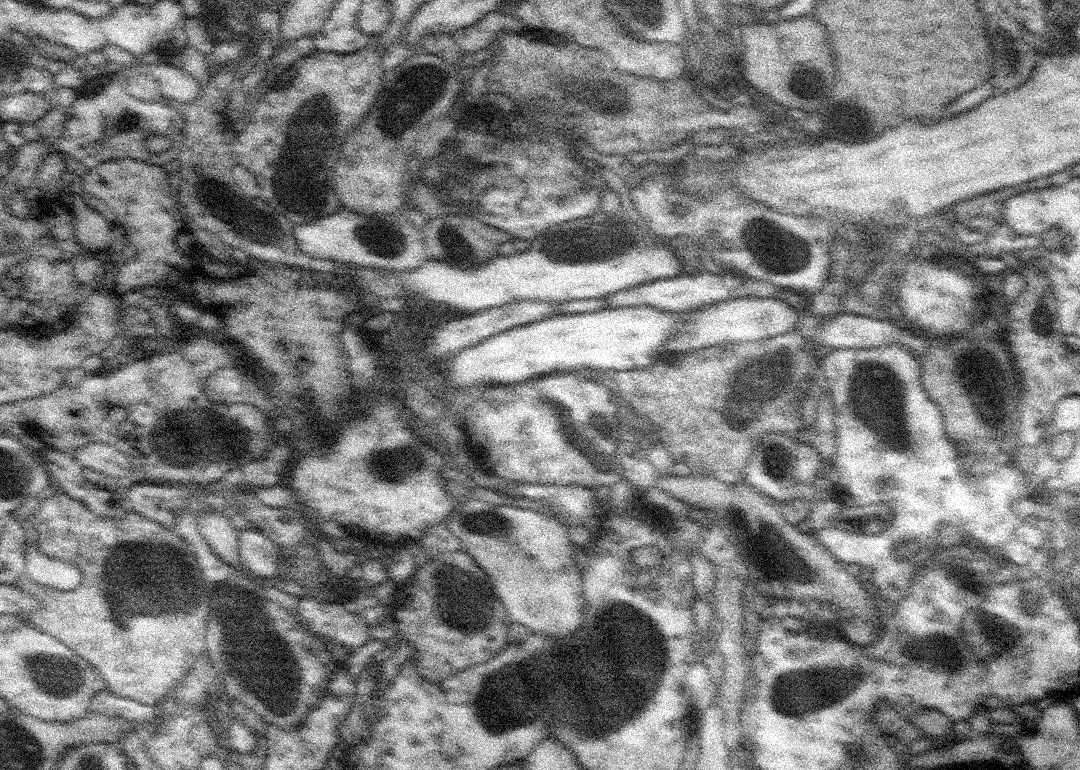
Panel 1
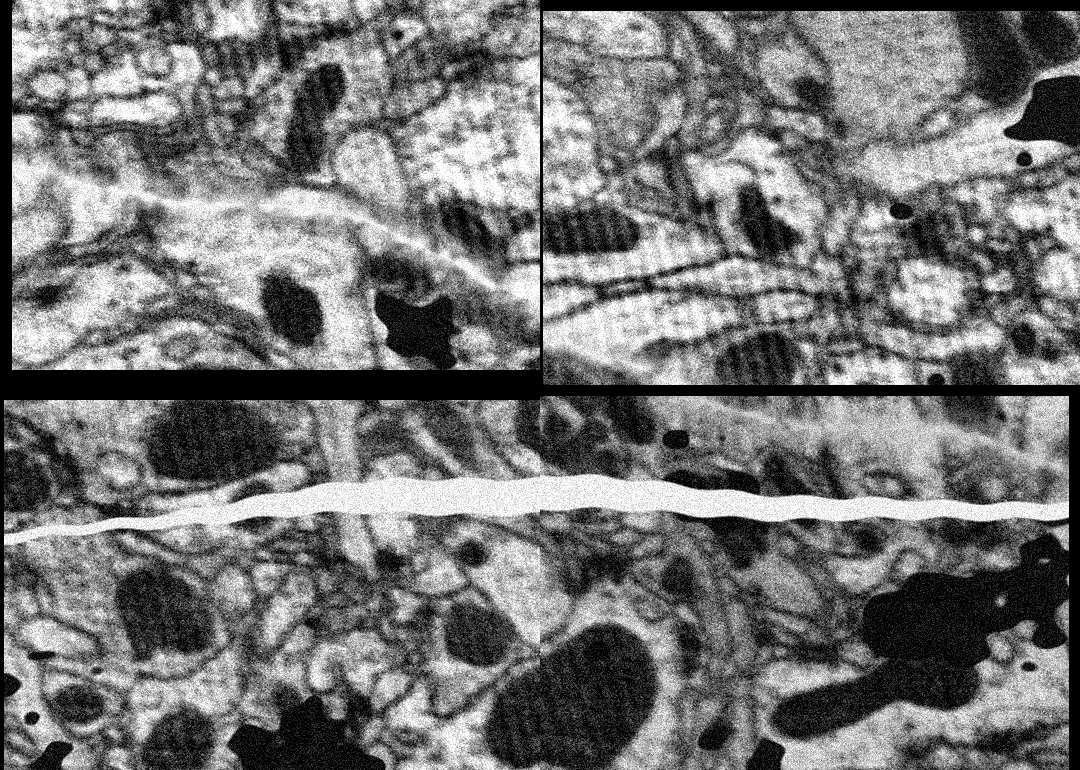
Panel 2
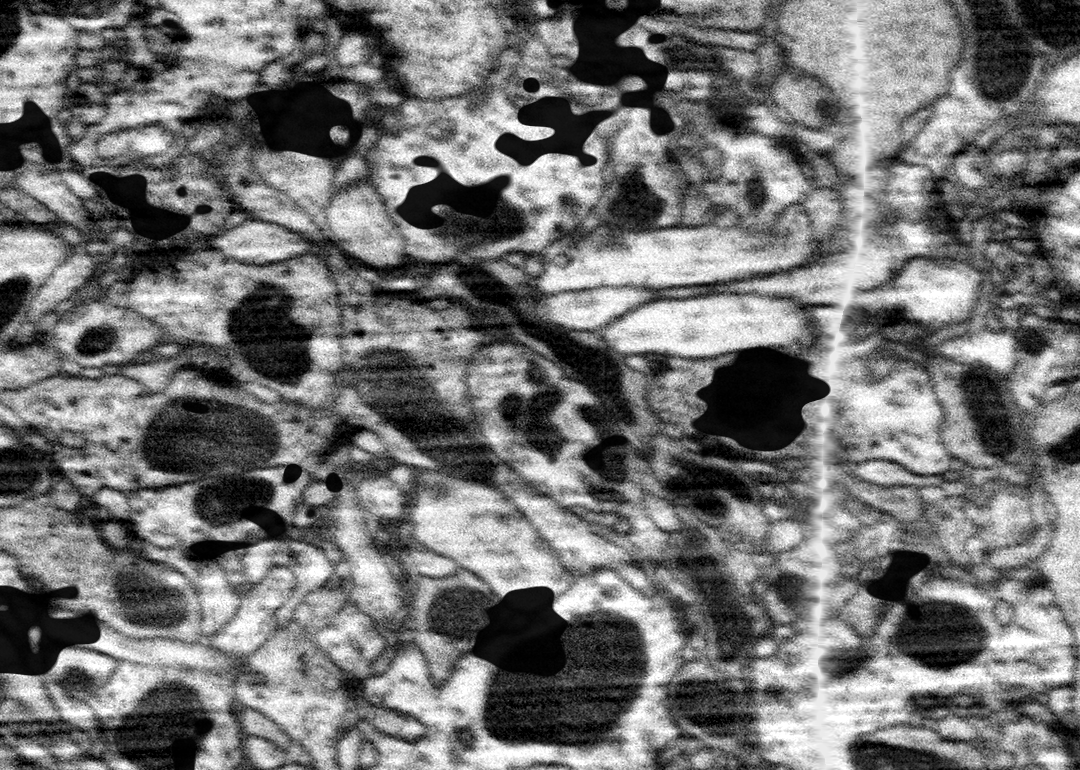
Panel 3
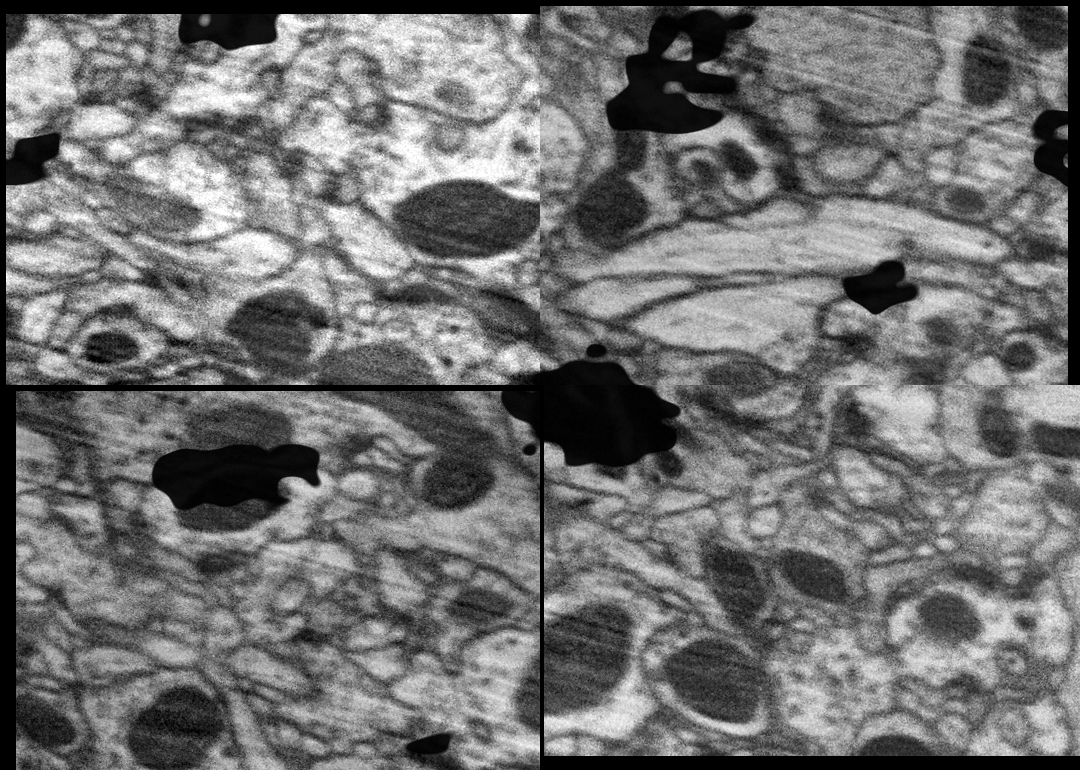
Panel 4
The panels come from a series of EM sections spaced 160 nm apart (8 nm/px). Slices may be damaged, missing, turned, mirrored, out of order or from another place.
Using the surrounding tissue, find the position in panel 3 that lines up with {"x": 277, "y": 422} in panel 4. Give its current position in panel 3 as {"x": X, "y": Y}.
{"x": 261, "y": 424}

